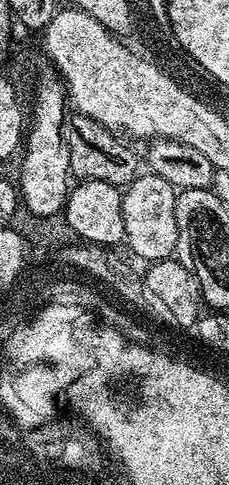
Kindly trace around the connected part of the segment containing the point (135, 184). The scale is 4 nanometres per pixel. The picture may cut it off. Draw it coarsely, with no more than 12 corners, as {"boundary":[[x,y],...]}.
{"boundary":[[135,175],[122,192],[124,244],[145,262],[178,250],[176,189]]}

